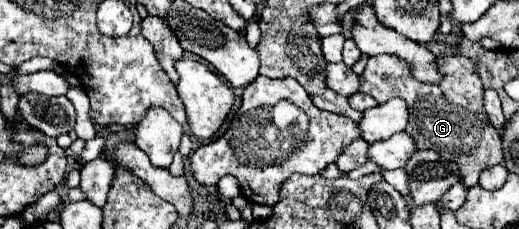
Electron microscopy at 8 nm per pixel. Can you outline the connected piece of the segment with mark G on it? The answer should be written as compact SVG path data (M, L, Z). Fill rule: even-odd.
M389 54L371 56L361 74L361 92L373 96L377 102L387 102L393 96L403 98L409 108L405 132L415 138L419 148L431 148L443 154L443 158L455 160L459 164L461 182L465 186L475 186L481 170L503 164L501 136L483 110L483 86L473 62L463 56L439 56L439 68L445 78L439 84L423 84L409 74L403 60Z

